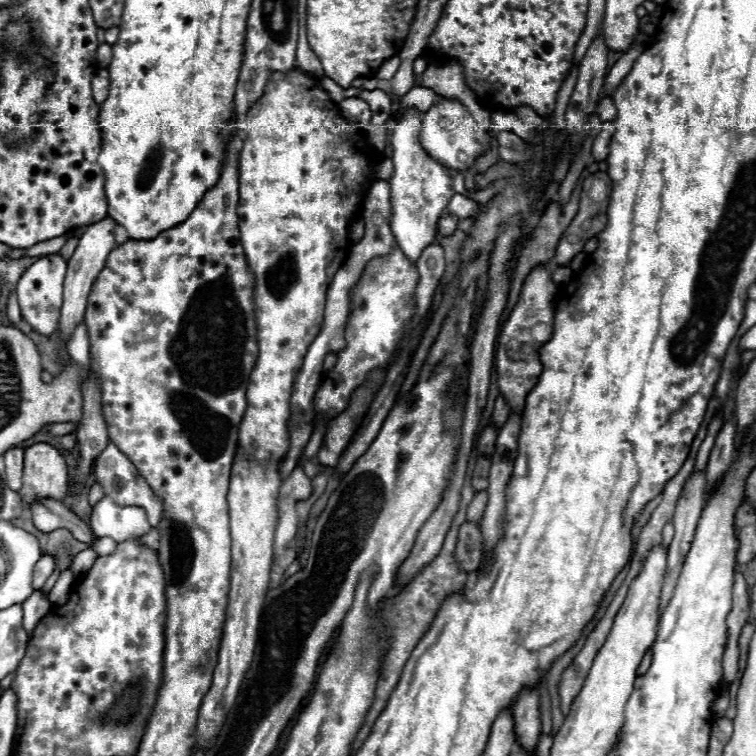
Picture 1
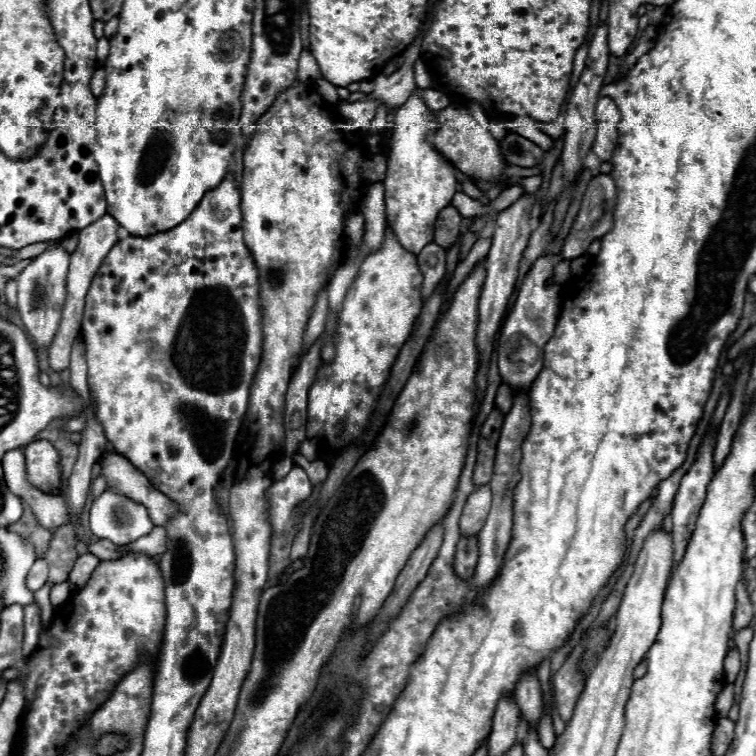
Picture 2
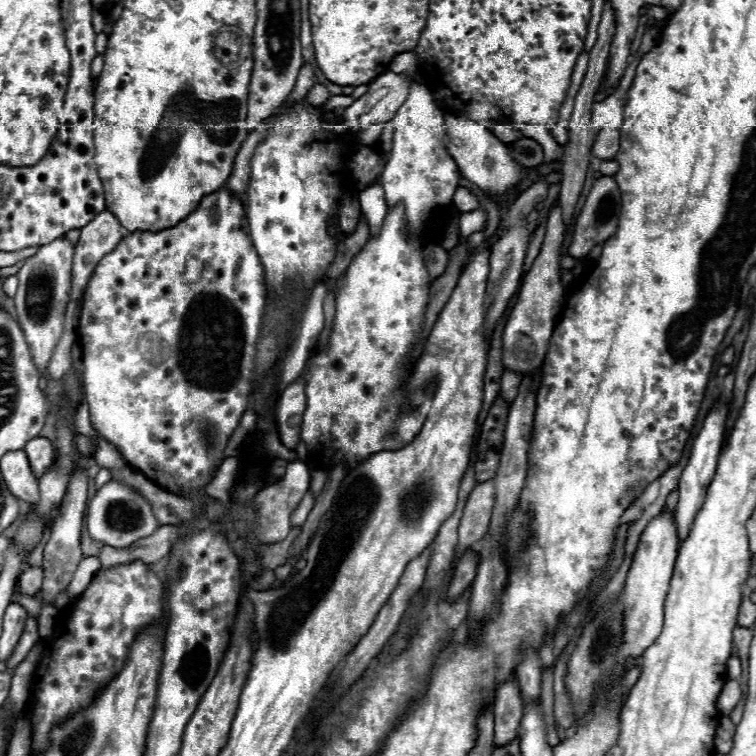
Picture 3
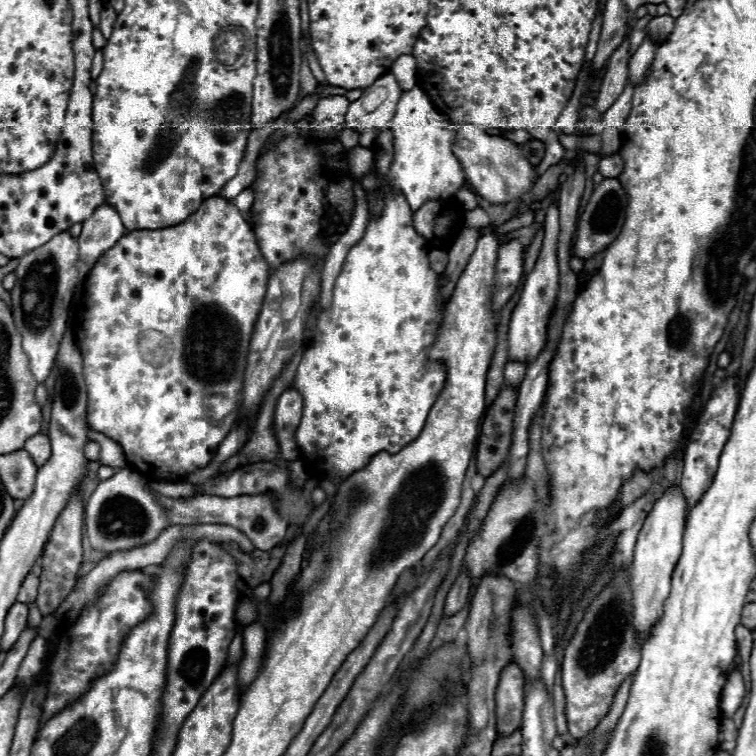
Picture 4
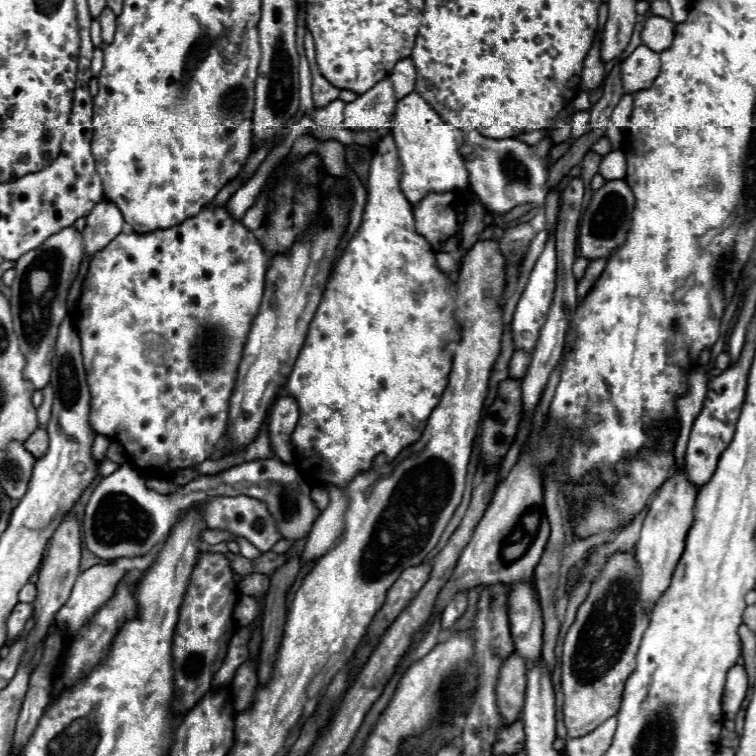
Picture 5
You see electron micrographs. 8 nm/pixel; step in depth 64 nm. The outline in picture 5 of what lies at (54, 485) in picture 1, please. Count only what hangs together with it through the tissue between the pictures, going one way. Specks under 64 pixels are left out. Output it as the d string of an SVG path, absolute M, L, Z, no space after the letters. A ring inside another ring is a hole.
M38 428L34 434L30 434L30 438L24 442L24 448L38 460L42 458L42 454L46 454L48 450L48 434L46 430Z

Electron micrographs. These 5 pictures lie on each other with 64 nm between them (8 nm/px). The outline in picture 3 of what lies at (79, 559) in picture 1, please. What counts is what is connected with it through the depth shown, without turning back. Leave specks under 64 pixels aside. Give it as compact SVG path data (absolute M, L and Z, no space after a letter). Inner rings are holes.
M96 556L82 558L80 564L78 564L78 568L76 568L76 572L74 572L74 576L72 576L72 582L70 582L68 588L66 588L66 592L68 592L70 596L82 594L82 592L86 590L86 586L90 584L90 580L92 580L92 576L94 576L94 572L96 572L98 568L100 568L100 560L98 560Z

